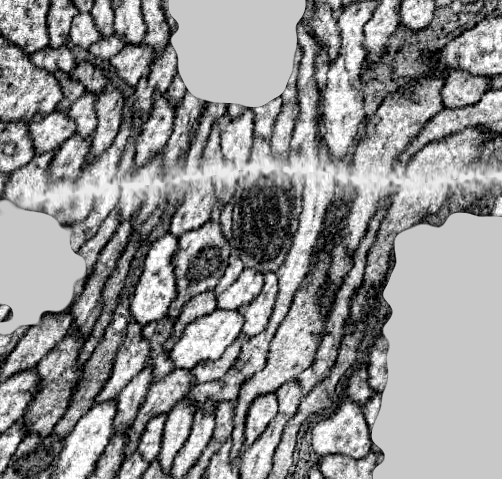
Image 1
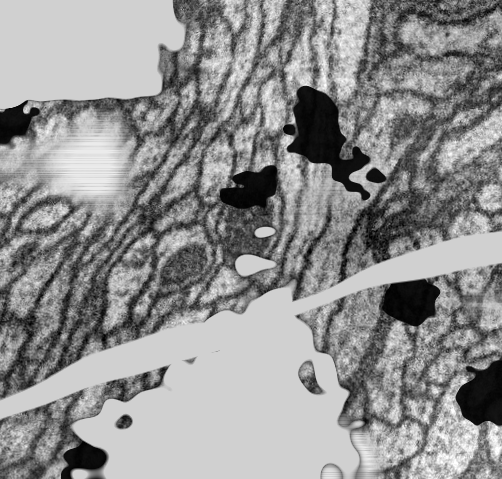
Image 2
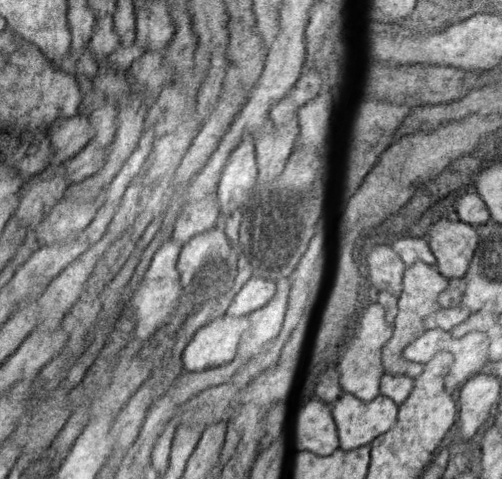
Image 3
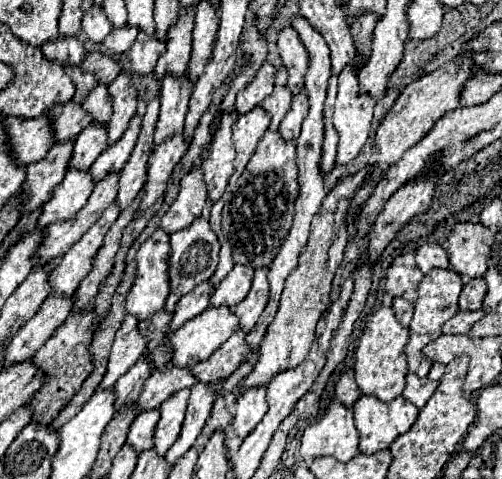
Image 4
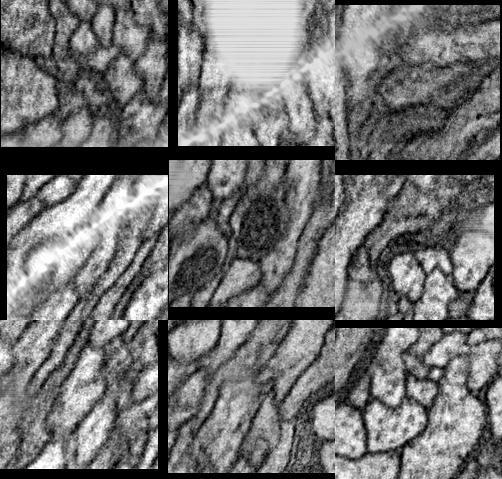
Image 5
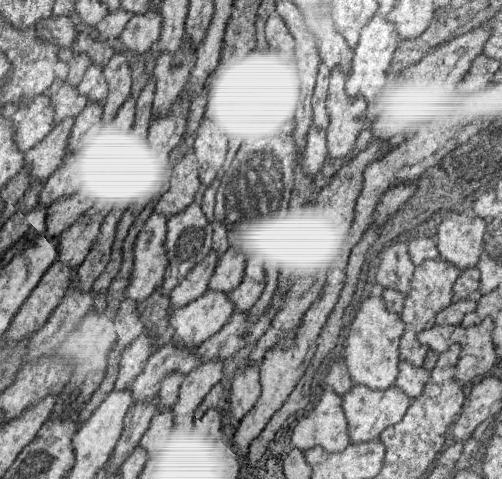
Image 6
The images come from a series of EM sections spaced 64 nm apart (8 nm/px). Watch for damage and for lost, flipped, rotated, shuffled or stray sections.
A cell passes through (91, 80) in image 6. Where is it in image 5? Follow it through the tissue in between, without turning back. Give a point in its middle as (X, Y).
(75, 131)

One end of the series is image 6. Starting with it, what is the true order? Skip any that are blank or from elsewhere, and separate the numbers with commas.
6, 4, 1, 3, 2, 5

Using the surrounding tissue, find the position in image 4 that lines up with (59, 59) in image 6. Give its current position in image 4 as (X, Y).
(67, 69)

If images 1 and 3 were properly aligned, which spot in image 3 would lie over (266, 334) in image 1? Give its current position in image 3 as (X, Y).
(278, 338)

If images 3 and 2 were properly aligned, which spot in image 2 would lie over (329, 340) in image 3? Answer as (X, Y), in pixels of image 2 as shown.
(354, 356)

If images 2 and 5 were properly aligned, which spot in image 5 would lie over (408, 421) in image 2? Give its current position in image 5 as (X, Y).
(410, 402)

